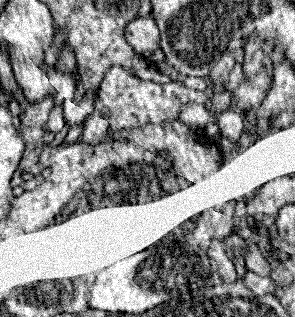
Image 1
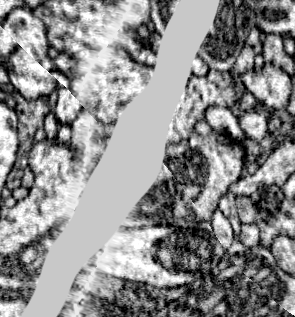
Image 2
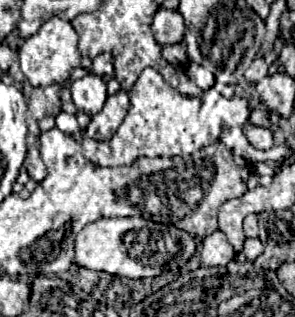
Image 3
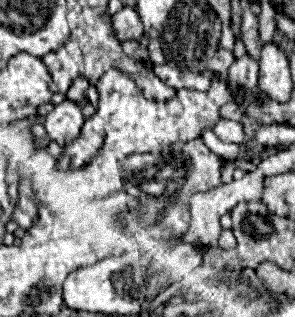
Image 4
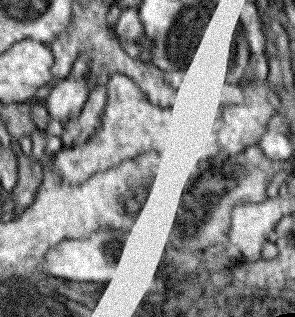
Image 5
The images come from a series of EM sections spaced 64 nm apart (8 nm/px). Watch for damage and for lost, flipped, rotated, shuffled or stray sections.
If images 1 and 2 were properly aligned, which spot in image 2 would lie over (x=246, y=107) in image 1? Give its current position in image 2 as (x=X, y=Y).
(x=270, y=111)

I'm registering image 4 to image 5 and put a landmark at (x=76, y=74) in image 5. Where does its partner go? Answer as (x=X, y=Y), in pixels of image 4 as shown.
(x=76, y=92)

